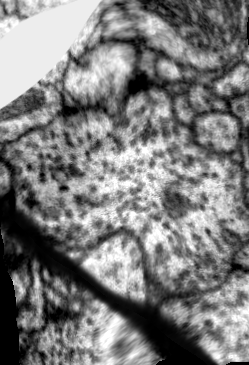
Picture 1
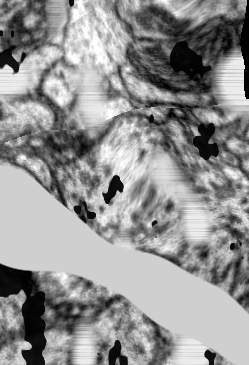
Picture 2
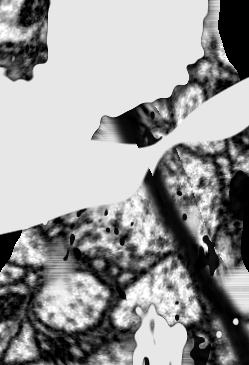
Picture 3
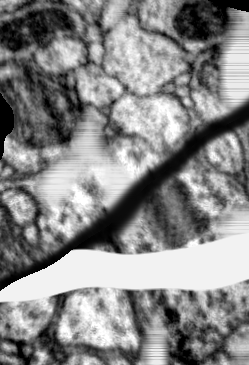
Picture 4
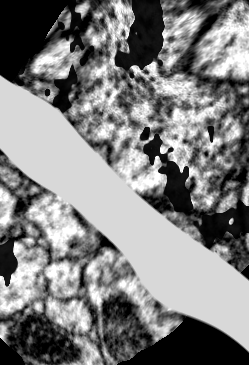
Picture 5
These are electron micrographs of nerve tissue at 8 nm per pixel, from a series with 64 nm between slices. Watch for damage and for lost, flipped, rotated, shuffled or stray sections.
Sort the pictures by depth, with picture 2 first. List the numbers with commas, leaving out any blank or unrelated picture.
2, 5, 3, 1, 4

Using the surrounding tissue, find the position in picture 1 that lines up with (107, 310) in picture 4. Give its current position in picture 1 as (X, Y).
(117, 274)

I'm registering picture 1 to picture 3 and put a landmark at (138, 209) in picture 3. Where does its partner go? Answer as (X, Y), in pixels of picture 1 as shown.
(82, 193)

